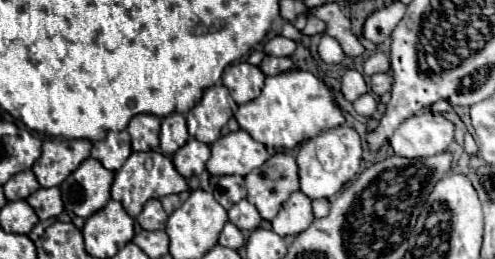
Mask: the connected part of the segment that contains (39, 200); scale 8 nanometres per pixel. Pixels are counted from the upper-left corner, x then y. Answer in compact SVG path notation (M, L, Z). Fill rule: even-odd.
M58 187L38 189L38 191L34 191L26 201L28 201L30 207L36 211L36 215L38 215L40 221L54 219L54 217L58 217L58 215L64 211L62 195L60 195L60 189L58 189Z

